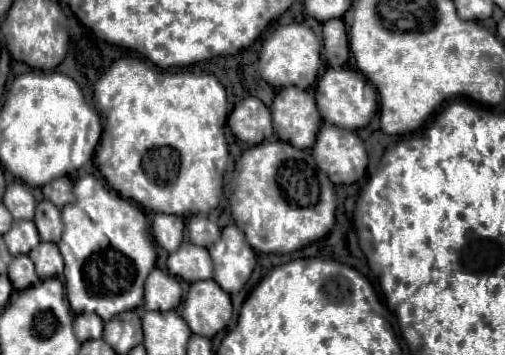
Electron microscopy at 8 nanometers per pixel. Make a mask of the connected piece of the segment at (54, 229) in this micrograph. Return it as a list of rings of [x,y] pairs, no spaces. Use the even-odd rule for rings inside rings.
[[[49,200],[39,202],[37,214],[35,214],[35,226],[37,226],[43,242],[59,242],[61,232],[63,232],[61,210],[57,206],[53,206],[53,202],[49,202]]]

